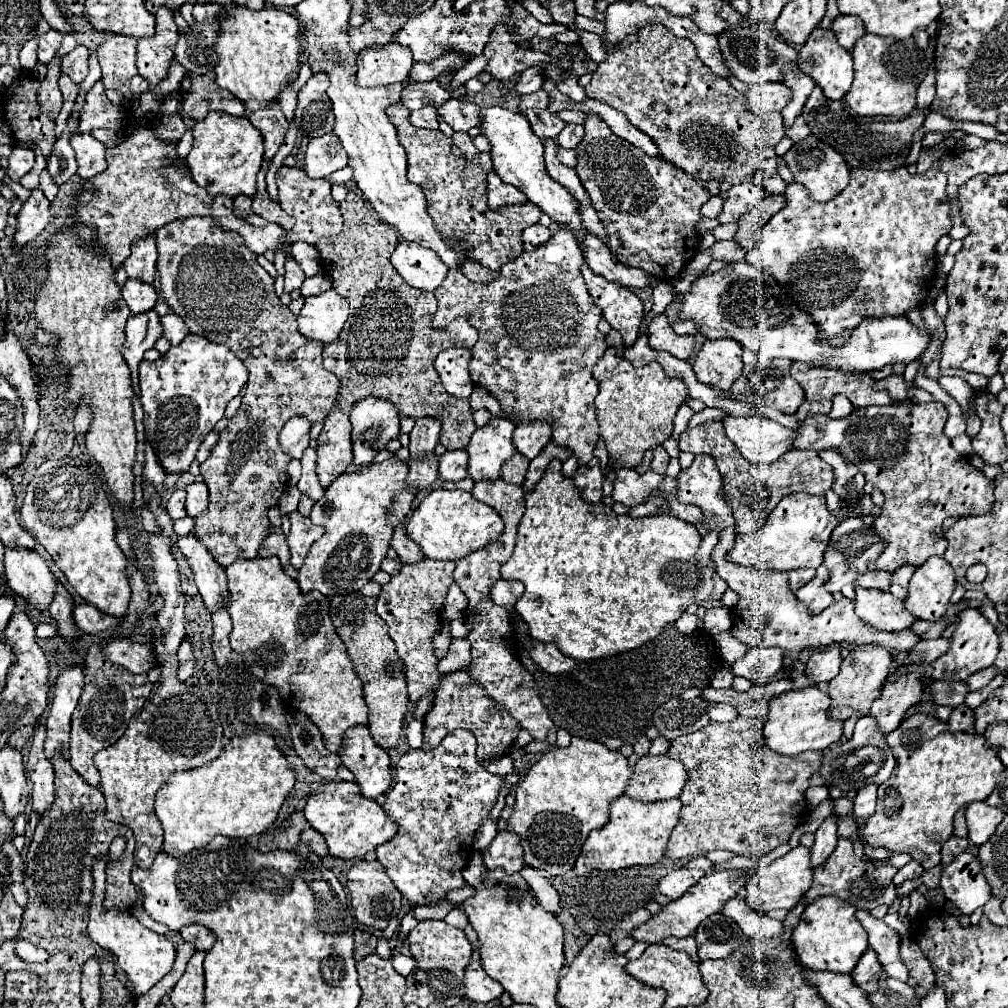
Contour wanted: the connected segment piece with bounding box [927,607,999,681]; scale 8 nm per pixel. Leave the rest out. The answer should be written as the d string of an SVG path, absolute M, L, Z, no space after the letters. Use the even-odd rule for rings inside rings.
M965 607L959 613L959 623L951 637L949 651L929 665L927 675L931 679L941 679L941 681L967 681L975 671L991 667L997 659L997 653L999 653L999 635L995 627L981 615L979 609Z

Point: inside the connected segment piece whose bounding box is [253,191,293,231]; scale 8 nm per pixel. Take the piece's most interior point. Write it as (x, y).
(263, 205)

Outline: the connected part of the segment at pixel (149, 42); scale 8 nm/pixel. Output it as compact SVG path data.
M161 7L155 15L157 33L149 39L137 39L137 69L143 79L147 79L149 89L153 91L167 75L173 63L173 49L177 45L179 33L173 21L173 13Z

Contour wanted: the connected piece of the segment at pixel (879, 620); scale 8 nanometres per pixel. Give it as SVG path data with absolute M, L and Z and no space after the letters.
M857 587L855 591L857 591L855 613L871 627L883 631L903 631L913 625L915 617L911 613L905 613L903 601L893 597L889 591L865 587Z

